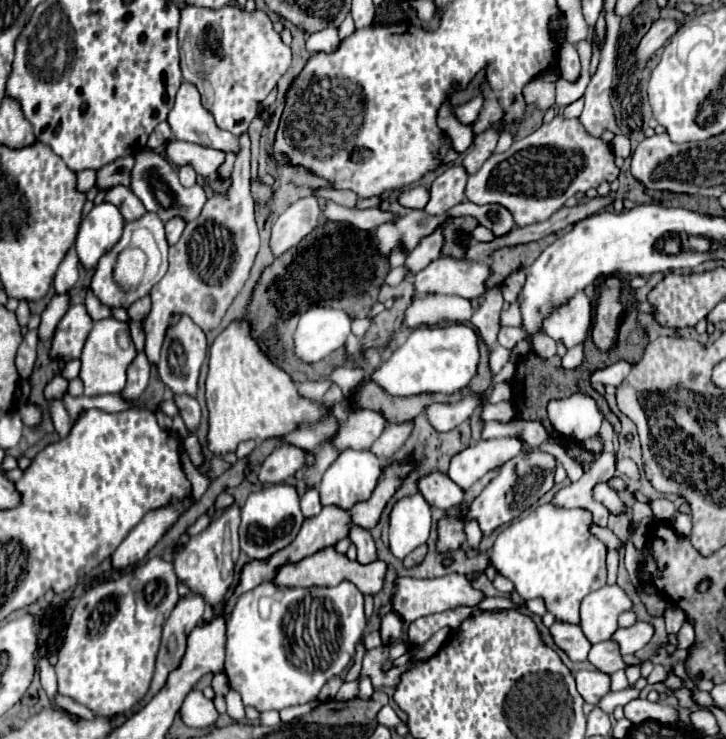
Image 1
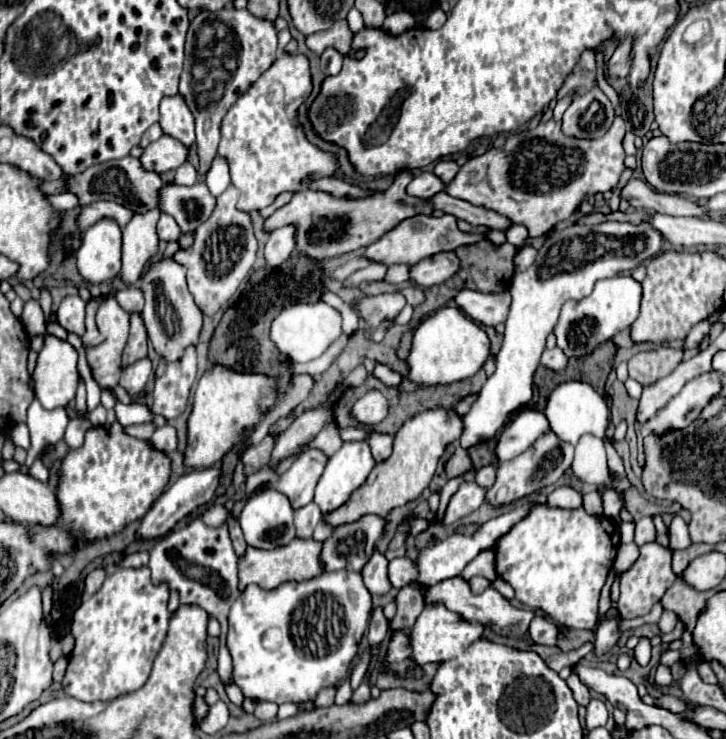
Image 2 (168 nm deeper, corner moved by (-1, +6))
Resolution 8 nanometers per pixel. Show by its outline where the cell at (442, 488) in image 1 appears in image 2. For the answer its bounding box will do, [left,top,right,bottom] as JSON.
[443,481,485,527]

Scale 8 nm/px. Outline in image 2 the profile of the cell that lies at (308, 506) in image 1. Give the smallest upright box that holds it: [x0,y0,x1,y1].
[295,503,323,539]

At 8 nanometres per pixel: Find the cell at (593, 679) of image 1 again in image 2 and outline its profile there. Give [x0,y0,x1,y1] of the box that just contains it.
[567,675,589,705]

